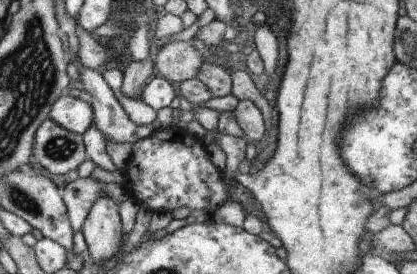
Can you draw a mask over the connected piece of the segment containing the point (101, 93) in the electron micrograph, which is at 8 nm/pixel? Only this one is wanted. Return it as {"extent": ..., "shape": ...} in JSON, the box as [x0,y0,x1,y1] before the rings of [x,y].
{"extent":[73,57,160,144],"shape":[[[78,57],[76,62],[73,64],[80,68],[80,76],[78,79],[82,82],[82,89],[90,94],[90,105],[93,111],[93,122],[96,129],[98,129],[100,132],[100,135],[102,135],[104,138],[105,144],[106,142],[109,142],[110,144],[133,144],[135,141],[146,138],[152,132],[160,128],[156,119],[148,123],[147,126],[136,125],[127,116],[127,113],[122,109],[118,101],[114,98],[112,91],[104,82],[100,72],[82,66],[79,63]]]}

